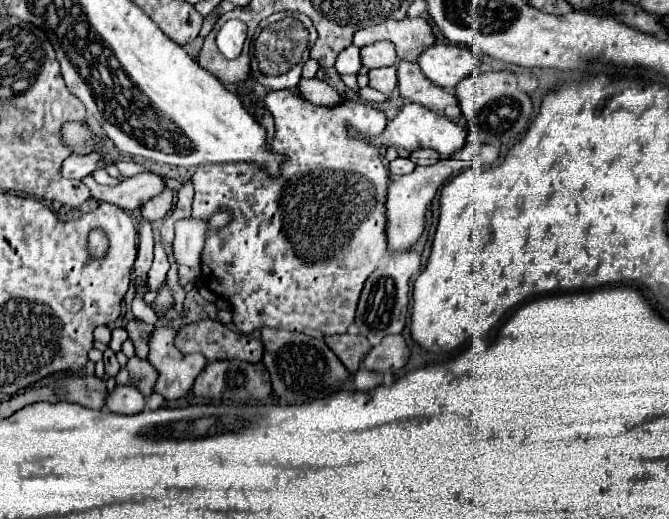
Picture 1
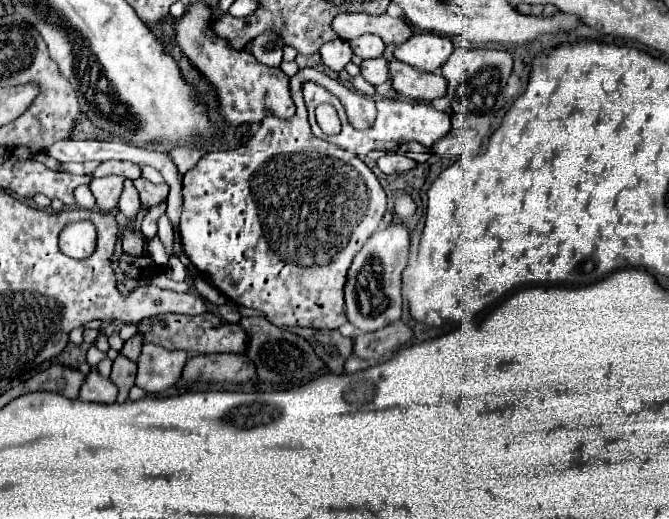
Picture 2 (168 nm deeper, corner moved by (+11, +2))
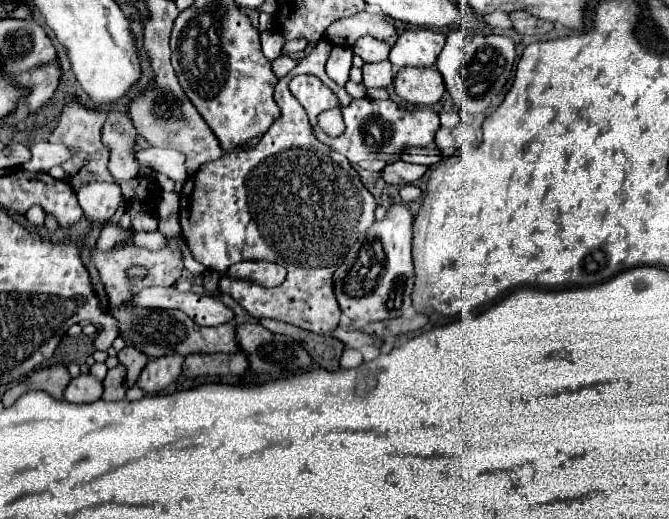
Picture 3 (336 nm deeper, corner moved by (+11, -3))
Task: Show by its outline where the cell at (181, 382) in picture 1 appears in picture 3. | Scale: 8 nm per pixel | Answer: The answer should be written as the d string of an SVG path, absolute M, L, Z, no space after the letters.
M164 355L158 359L150 359L138 379L138 387L148 395L156 395L164 391L170 383L174 383L182 373L182 355Z

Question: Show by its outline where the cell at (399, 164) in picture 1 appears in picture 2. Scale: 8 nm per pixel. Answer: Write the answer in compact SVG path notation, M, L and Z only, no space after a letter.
M388 152L382 158L378 158L378 168L384 174L400 174L400 172L406 172L406 170L410 170L414 166L416 166L414 160L404 158L404 156L396 154L396 152Z

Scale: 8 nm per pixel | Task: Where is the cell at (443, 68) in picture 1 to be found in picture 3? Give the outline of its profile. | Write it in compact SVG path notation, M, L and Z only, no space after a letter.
M406 29L390 49L390 63L400 67L434 67L446 37L432 29Z

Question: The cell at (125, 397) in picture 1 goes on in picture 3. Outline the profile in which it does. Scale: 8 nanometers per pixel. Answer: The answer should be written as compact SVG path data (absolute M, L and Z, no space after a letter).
M78 375L68 383L64 399L68 403L92 403L102 397L102 389L102 383L92 375Z

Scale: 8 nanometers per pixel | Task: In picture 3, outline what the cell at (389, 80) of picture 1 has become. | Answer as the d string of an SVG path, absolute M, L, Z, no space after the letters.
M390 61L366 63L362 67L362 71L364 71L364 85L366 87L388 87L392 83L392 79L394 79Z

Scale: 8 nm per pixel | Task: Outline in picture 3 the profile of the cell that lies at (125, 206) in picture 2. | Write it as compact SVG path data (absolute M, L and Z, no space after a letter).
M110 111L102 127L102 143L110 151L108 171L114 179L126 181L138 175L136 163L136 129L130 117L122 111Z

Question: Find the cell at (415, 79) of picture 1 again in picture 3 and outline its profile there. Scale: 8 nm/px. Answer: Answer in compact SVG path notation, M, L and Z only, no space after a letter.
M402 67L394 77L396 93L416 105L432 105L442 99L446 87L436 67Z

